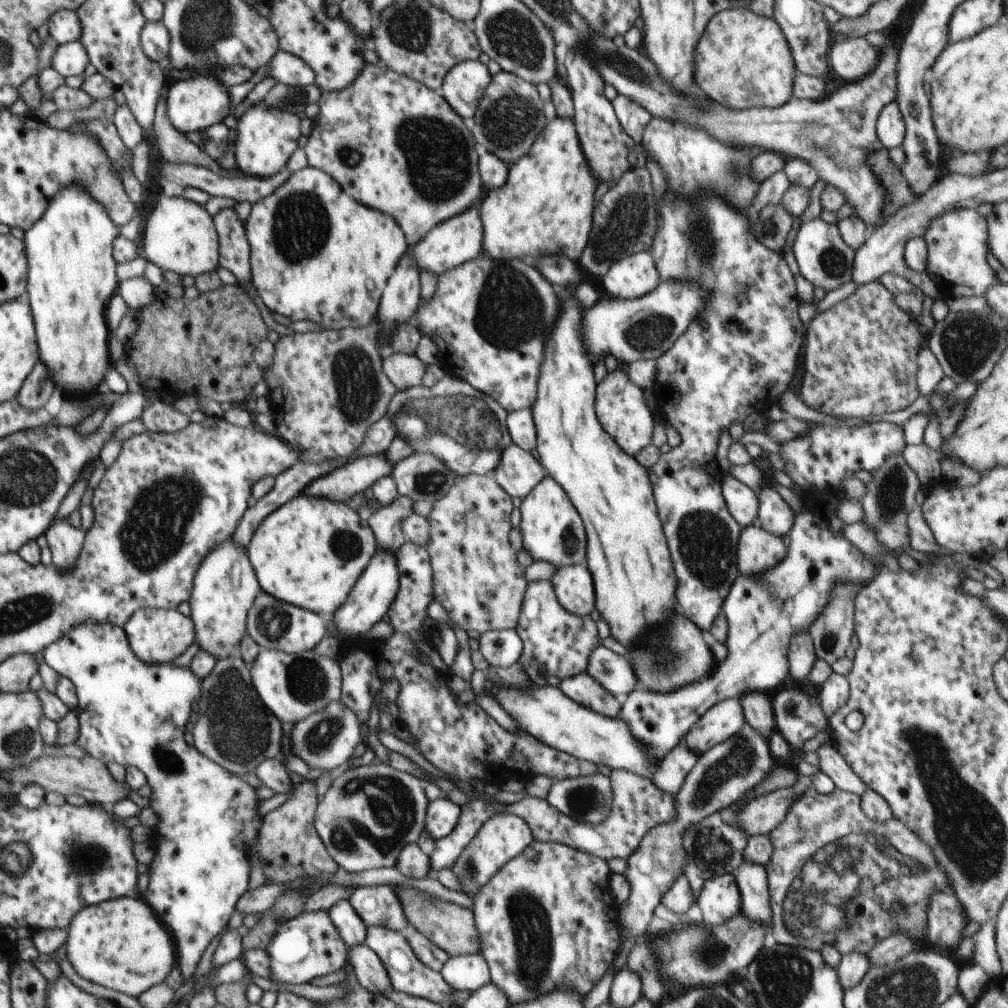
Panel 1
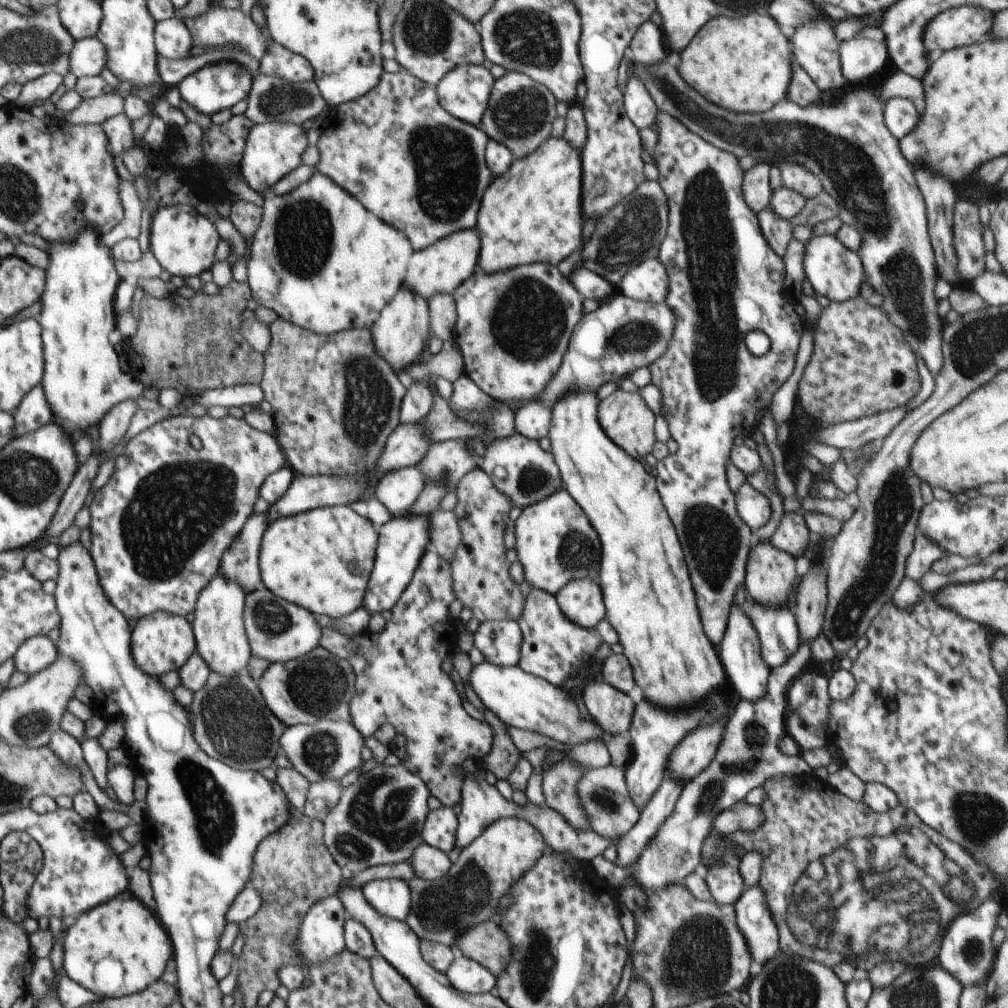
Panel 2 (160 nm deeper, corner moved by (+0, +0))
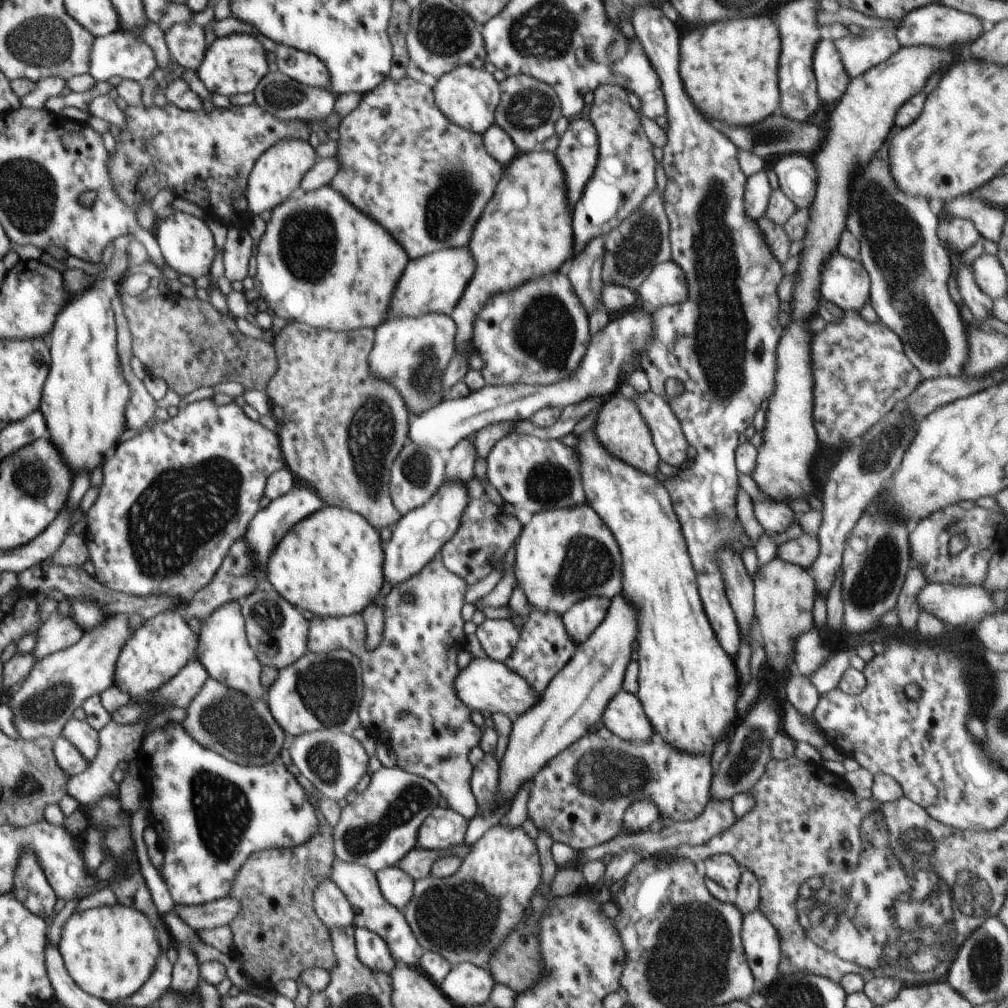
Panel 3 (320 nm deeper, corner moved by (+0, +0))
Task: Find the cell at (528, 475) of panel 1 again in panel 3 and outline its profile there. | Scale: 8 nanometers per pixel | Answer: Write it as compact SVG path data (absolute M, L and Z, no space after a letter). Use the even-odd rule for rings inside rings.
M509 433L492 446L486 461L488 482L499 492L504 502L514 507L520 524L527 524L528 520L538 512L572 508L586 502L586 494L582 490L578 454L572 448L564 446L558 438L542 439L530 434Z

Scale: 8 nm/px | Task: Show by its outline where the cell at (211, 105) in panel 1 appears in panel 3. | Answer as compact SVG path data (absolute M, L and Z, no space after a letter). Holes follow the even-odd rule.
M230 34L224 38L216 38L207 49L196 74L210 94L216 93L230 98L232 95L253 92L268 72L264 46L250 34Z

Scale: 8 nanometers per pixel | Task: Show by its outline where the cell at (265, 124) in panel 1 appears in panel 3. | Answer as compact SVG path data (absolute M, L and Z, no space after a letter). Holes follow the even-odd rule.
M288 138L288 140L280 140L272 148L266 148L266 152L262 152L254 162L246 186L246 200L252 215L272 211L278 204L285 202L290 194L300 187L304 174L314 166L317 159L314 149L306 140Z

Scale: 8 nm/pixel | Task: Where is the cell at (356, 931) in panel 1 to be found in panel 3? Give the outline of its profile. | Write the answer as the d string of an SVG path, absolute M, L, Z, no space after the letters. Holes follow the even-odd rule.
M354 927L354 944L360 962L374 972L389 974L397 964L382 938L366 928Z

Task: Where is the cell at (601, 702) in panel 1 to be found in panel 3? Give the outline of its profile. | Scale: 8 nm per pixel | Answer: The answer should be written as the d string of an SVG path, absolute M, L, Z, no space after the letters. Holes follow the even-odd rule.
M620 692L618 696L614 696L614 700L610 700L600 726L632 743L646 742L654 734L640 700L628 692Z

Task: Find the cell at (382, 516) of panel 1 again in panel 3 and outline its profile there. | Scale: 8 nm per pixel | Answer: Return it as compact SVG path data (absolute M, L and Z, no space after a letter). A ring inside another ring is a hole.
M472 434L447 453L443 482L458 480L458 482L464 482L465 485L468 484L474 478L476 456L478 454L474 448L474 434Z

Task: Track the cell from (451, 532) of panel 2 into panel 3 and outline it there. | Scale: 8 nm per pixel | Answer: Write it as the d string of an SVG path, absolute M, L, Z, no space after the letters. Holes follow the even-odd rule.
M487 497L472 499L462 512L456 534L441 547L439 553L442 555L444 566L456 576L460 576L469 588L472 584L488 577L493 570L490 558L496 558L496 563L502 561L508 550L516 543L520 532L522 524L518 522L516 515L502 513L500 508Z

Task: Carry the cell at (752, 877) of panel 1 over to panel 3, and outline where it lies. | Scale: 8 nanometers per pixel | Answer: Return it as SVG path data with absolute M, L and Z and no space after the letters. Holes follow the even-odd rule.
M758 908L742 918L741 940L756 982L770 986L781 974L780 940L774 926Z

